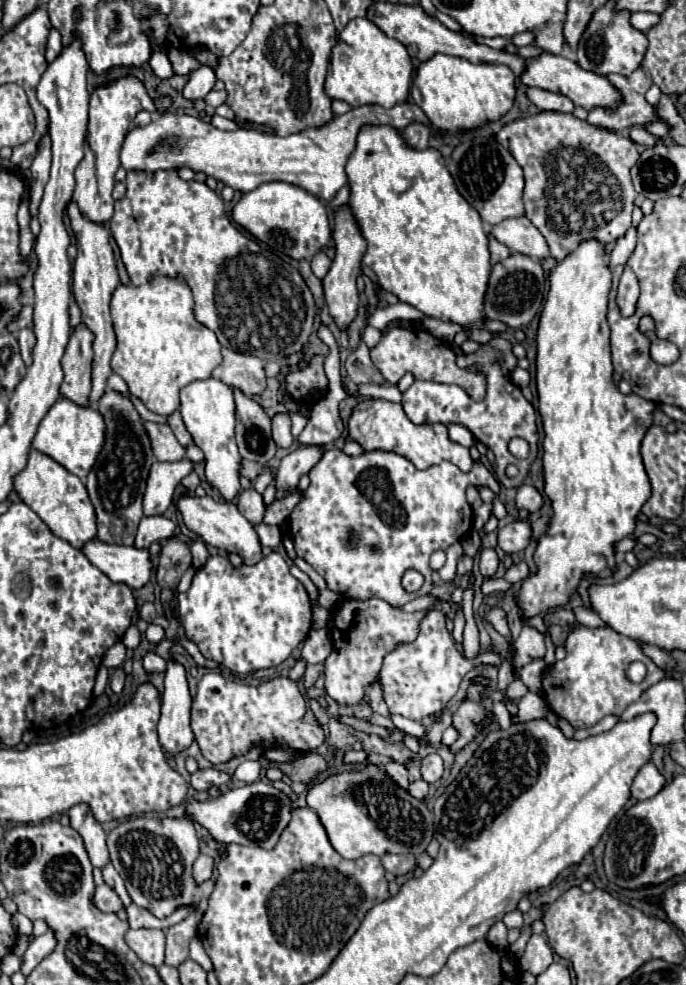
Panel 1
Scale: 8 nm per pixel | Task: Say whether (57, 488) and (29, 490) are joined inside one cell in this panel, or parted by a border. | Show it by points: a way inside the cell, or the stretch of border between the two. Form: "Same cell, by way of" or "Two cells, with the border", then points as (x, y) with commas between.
Same cell, by way of (43, 490)

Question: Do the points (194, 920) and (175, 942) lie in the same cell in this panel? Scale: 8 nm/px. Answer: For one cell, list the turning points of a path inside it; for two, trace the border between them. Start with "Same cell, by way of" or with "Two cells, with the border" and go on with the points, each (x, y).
Same cell, by way of (186, 933)

